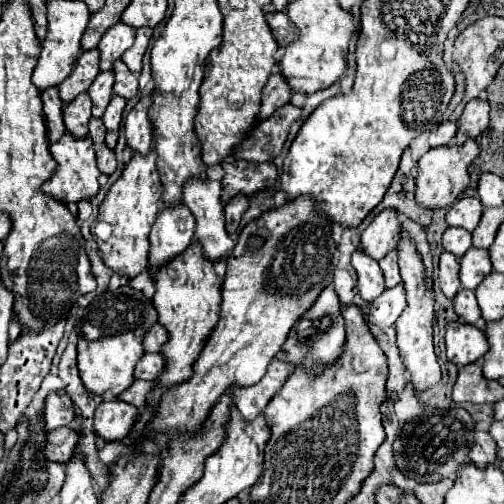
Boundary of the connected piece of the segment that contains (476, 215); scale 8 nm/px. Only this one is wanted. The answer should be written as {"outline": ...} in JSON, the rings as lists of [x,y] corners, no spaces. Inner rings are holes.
{"outline":[[[461,198],[447,210],[445,220],[449,226],[461,226],[467,232],[473,232],[481,220],[481,212],[483,206],[479,198]]]}

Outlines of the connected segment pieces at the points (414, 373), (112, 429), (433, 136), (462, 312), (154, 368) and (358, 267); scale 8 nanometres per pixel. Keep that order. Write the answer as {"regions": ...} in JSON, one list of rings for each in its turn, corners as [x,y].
{"regions":[[[[401,234],[401,238],[397,240],[397,252],[399,252],[401,278],[403,278],[403,286],[407,292],[407,308],[403,310],[399,320],[395,322],[397,346],[401,350],[401,358],[405,362],[407,372],[409,372],[409,382],[417,390],[427,390],[427,388],[437,386],[437,382],[441,380],[441,368],[439,368],[437,356],[433,352],[433,318],[435,318],[433,306],[435,306],[435,298],[433,298],[431,278],[425,274],[423,260],[415,248],[415,242],[409,236]]],[[[107,400],[101,402],[95,410],[95,418],[93,418],[93,428],[95,434],[101,436],[107,442],[119,442],[123,440],[135,418],[137,418],[137,408],[133,408],[131,404],[125,404],[121,400]]],[[[443,122],[439,124],[431,134],[429,134],[429,146],[437,148],[437,146],[447,146],[453,142],[453,136],[457,132],[457,124],[455,122]]],[[[461,288],[461,290],[457,292],[457,296],[453,298],[453,304],[455,304],[457,316],[461,316],[465,322],[469,322],[469,324],[479,322],[481,310],[477,308],[477,298],[475,298],[475,292],[473,292],[473,290]]],[[[145,354],[135,366],[137,380],[155,380],[165,366],[165,358],[161,354]]],[[[361,250],[353,254],[351,264],[353,264],[355,272],[357,272],[357,290],[359,290],[359,296],[365,302],[373,302],[385,290],[379,264],[375,260],[369,260],[369,256],[365,256]]]]}

